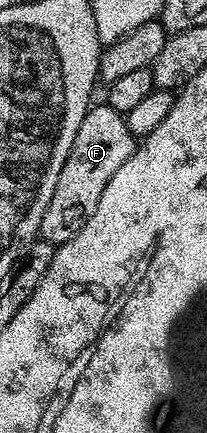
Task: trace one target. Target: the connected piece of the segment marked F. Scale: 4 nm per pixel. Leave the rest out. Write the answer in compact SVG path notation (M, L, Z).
M105 103L92 104L81 119L81 125L77 127L71 150L57 179L50 186L51 198L43 209L38 236L56 247L73 239L80 222L97 207L97 199L101 199L101 191L105 191L117 167L121 167L121 163L125 163L125 159L133 155L135 148L137 139L129 131L124 114Z

